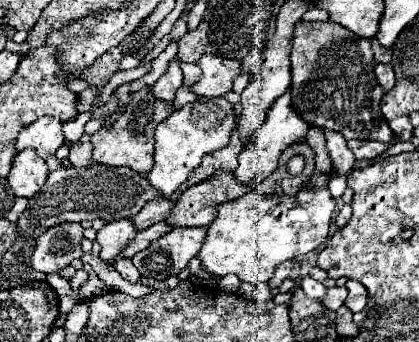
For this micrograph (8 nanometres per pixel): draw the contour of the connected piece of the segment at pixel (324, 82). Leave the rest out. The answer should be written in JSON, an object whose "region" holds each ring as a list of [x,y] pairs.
{"region":[[[301,19],[299,23],[295,23],[295,35],[291,45],[291,101],[295,103],[295,111],[299,111],[299,115],[303,115],[309,125],[337,131],[345,135],[345,139],[373,139],[381,143],[393,141],[393,131],[383,119],[379,107],[385,91],[383,87],[379,87],[373,73],[375,59],[369,39],[358,39],[351,31],[333,21],[309,23]]]}

